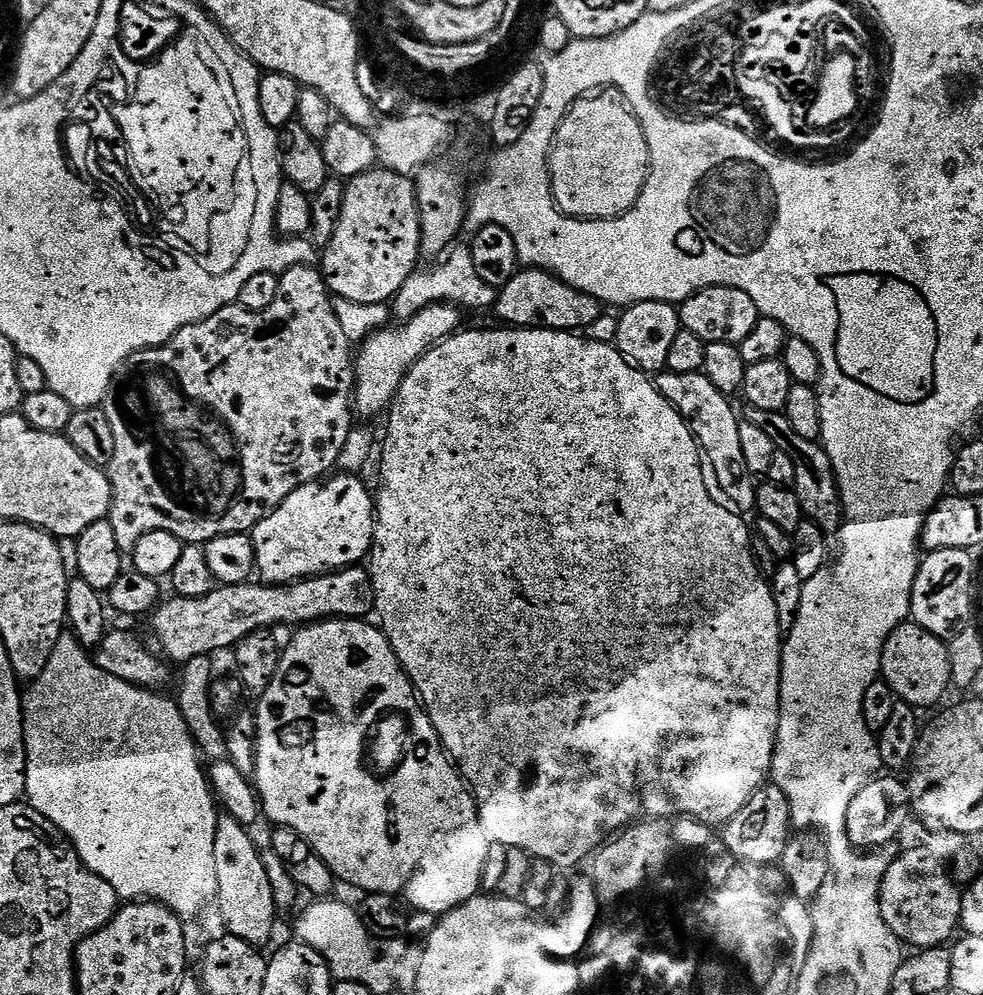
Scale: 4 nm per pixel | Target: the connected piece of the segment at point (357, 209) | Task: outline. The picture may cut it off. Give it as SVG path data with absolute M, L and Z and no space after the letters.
M379 166L347 181L342 214L338 218L338 230L334 230L330 246L322 252L322 271L329 293L355 304L388 304L398 294L398 290L402 290L402 282L406 282L406 278L410 278L410 274L417 271L416 262L421 261L421 258L419 206L413 181L403 172L389 172Z

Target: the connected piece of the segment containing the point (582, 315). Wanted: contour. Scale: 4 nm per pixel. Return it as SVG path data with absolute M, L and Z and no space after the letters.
M524 268L517 271L508 282L499 289L494 312L501 316L505 325L514 328L549 328L555 332L574 332L588 330L591 324L600 320L602 305L590 294L574 290L557 276L551 276L540 268Z

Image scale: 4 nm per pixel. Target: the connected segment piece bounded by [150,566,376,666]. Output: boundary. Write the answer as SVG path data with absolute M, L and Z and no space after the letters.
M364 566L342 568L326 572L323 576L310 576L292 584L225 584L217 586L202 598L176 596L171 599L165 599L151 613L150 620L152 632L160 643L159 651L169 661L177 660L176 664L180 666L199 655L211 657L223 648L235 649L242 637L252 632L272 630L275 624L307 626L322 620L364 618L376 606L372 577Z

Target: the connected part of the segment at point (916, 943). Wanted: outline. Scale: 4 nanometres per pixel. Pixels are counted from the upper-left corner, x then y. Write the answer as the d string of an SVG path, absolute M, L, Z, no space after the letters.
M912 846L909 852L901 851L897 855L886 870L886 878L882 878L882 918L888 921L892 933L905 945L913 944L912 948L916 950L938 948L947 945L957 935L961 895L961 889L940 865L938 858L924 848Z

